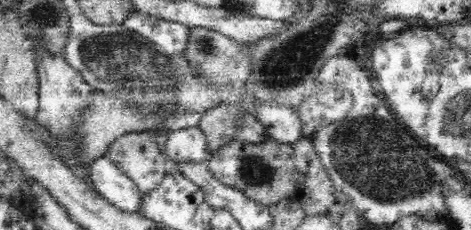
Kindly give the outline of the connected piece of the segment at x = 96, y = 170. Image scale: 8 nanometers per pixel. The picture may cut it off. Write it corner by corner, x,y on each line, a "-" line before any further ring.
105,155
88,169
88,182
109,203
127,213
139,213
144,193
117,168

